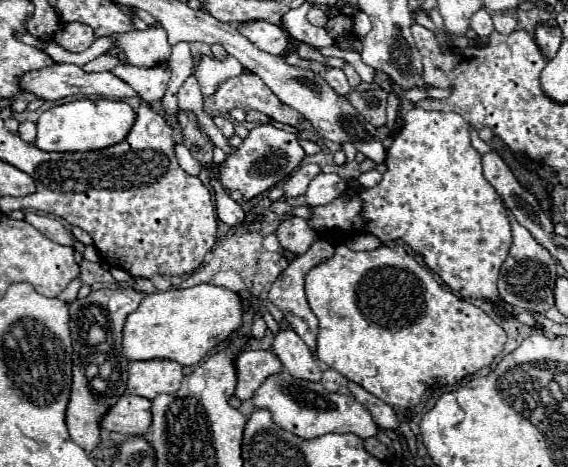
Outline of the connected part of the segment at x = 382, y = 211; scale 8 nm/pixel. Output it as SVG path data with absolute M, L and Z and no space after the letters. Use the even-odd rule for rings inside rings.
M415 107L405 115L405 125L387 149L385 163L389 169L383 175L383 181L361 191L367 231L377 235L383 243L393 241L393 237L401 237L413 251L419 251L425 263L461 297L497 301L499 291L495 281L511 247L511 225L503 199L483 177L481 155L469 141L469 123L459 113L425 111Z

